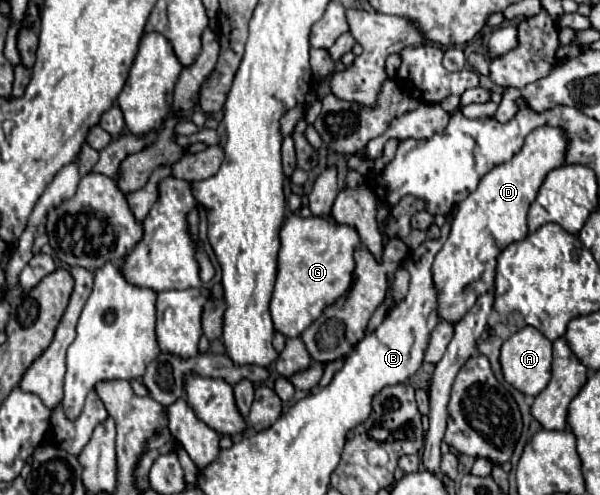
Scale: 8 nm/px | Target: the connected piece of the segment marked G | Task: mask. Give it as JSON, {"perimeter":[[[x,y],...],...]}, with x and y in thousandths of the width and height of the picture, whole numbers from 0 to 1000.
{"perimeter":[[[522,434],[478,438],[465,479],[468,503],[462,527],[462,572],[448,624],[458,665],[485,685],[498,681],[545,616],[555,616],[565,600],[572,600],[572,592],[578,592],[592,547],[592,503],[602,503],[605,491],[592,459]]]}

